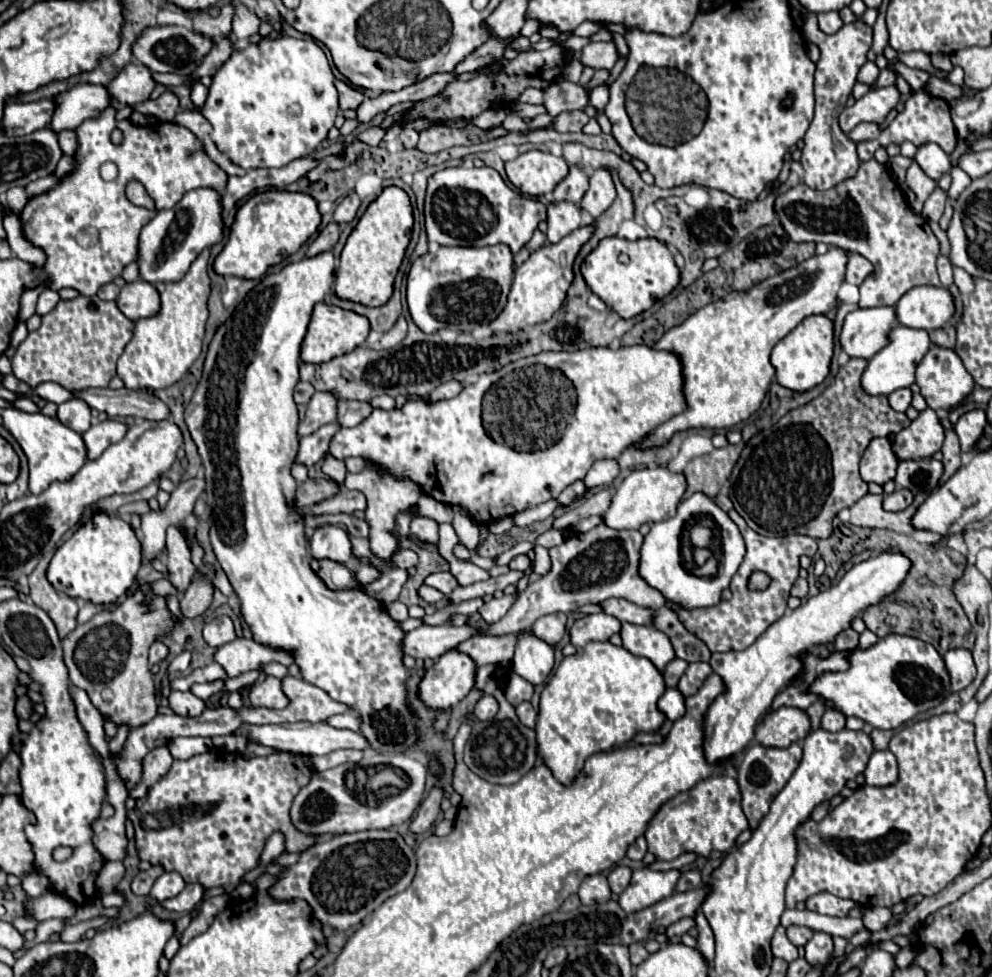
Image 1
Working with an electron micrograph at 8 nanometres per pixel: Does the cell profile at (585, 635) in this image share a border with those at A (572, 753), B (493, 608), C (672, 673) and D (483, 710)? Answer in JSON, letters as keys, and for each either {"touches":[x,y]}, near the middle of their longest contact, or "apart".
{"A":{"touches":[592,642]},"B":"apart","C":"apart","D":"apart"}

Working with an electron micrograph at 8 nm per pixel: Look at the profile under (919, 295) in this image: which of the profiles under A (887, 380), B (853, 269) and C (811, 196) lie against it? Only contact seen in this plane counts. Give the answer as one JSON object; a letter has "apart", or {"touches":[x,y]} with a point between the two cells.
{"A":{"touches":[912,326]},"B":"apart","C":{"touches":[916,286]}}

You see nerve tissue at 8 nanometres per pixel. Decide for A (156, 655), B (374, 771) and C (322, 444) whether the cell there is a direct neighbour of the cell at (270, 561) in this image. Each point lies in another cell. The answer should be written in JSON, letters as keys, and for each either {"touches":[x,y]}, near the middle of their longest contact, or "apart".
{"A":"apart","B":{"touches":[388,752]},"C":{"touches":[298,449]}}

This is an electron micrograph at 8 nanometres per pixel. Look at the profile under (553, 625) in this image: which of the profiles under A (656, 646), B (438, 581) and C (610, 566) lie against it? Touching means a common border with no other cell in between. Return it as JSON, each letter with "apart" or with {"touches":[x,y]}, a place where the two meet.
{"A":"apart","B":"apart","C":{"touches":[548,614]}}

